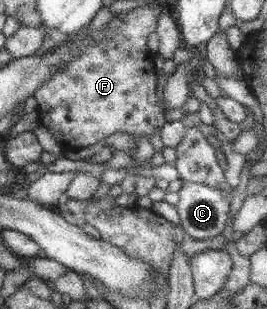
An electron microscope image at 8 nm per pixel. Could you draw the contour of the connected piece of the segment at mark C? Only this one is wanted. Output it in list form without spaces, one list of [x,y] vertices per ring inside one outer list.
[[[182,181],[177,195],[175,208],[180,215],[179,225],[189,237],[208,239],[220,235],[228,221],[230,195],[219,187],[189,181]]]

